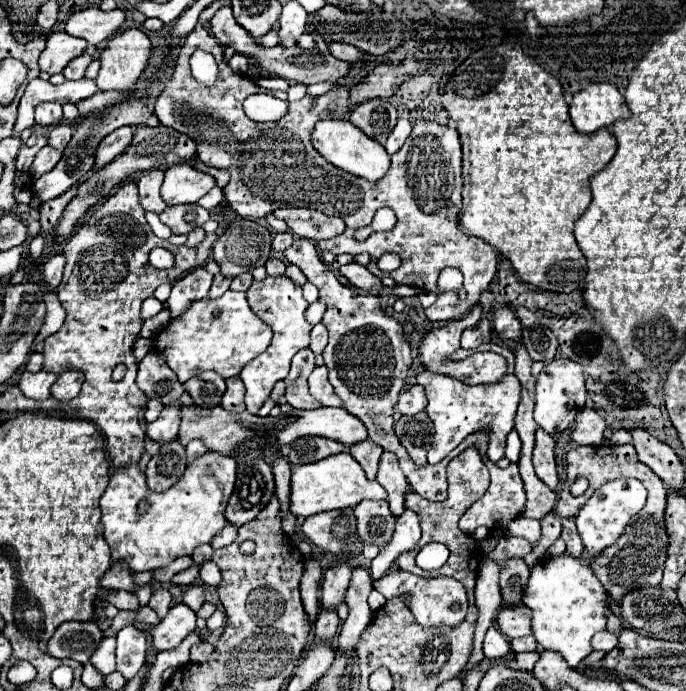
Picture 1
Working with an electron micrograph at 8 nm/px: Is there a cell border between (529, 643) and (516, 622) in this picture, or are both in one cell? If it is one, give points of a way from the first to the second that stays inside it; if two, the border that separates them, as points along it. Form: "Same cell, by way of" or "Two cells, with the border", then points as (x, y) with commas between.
Two cells, with the border (510, 641), (515, 638), (533, 635)

